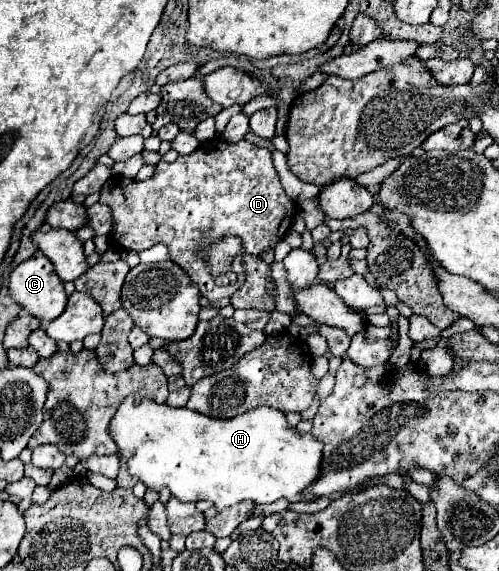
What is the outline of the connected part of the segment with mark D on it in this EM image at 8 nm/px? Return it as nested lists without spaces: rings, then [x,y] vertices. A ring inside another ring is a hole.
[[[212,138],[200,148],[188,156],[180,156],[176,162],[158,162],[156,172],[152,178],[146,178],[142,182],[134,182],[128,178],[118,178],[104,186],[100,190],[100,204],[110,206],[112,210],[112,232],[114,246],[122,246],[124,250],[146,250],[152,248],[158,242],[164,242],[170,248],[172,262],[176,262],[180,268],[184,268],[192,276],[192,282],[200,288],[200,294],[210,300],[220,300],[232,294],[232,290],[238,290],[244,283],[244,270],[242,270],[242,254],[258,256],[266,248],[274,248],[290,230],[292,218],[296,214],[296,202],[290,200],[280,184],[278,172],[272,164],[270,152],[266,148],[258,148],[244,142],[224,142],[222,138]],[[224,236],[238,236],[242,246],[240,254],[234,256],[232,270],[236,270],[238,280],[232,286],[216,286],[210,266],[206,264],[206,254],[214,242],[218,242]]]

